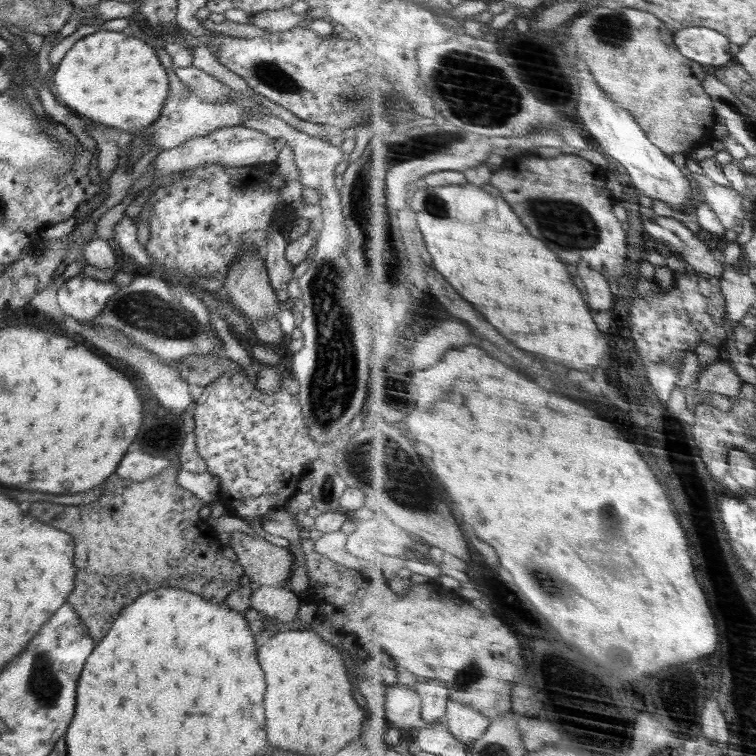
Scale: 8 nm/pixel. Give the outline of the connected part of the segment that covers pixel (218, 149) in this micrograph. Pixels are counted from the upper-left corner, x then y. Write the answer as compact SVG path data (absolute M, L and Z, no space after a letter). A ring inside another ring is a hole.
M228 126L220 128L206 136L193 137L180 146L160 152L151 163L155 180L171 172L183 172L197 166L219 164L225 167L243 167L257 163L275 163L279 152L275 148L275 140L258 130L246 126Z

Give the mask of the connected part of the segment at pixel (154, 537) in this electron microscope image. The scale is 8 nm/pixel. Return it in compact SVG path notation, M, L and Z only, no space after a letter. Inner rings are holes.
M171 465L146 482L116 478L116 500L132 502L114 502L112 484L106 486L98 502L92 502L90 506L62 506L48 502L30 504L28 516L70 532L74 538L76 590L70 594L68 602L74 604L74 610L96 644L110 630L110 624L120 610L148 590L182 588L220 605L245 581L240 563L224 557L222 544L218 544L216 536L210 536L213 528L198 515L205 505L202 499L176 481L178 472L178 468ZM106 506L108 514L124 516L106 516Z

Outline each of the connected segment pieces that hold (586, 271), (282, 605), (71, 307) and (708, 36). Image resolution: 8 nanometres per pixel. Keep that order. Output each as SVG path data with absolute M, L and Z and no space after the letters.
M582 262L578 268L580 268L580 276L584 278L584 284L588 286L590 306L596 310L612 310L614 308L614 292L610 288L609 278L592 268L588 262Z
M261 586L251 594L250 607L253 616L263 615L266 621L272 617L286 623L298 620L298 611L303 602L299 595L287 586Z
M83 275L66 279L57 291L57 301L64 314L78 321L92 321L120 287L111 280L96 280Z
M708 27L683 28L677 30L677 45L684 56L703 65L726 67L735 63L729 36L718 29Z

